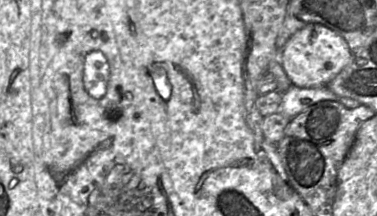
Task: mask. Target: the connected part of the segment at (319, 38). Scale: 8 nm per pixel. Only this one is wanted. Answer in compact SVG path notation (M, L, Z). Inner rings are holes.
M310 23L296 31L286 42L280 51L280 62L292 85L300 88L313 88L327 86L351 61L352 54L346 40L341 35L324 25Z

